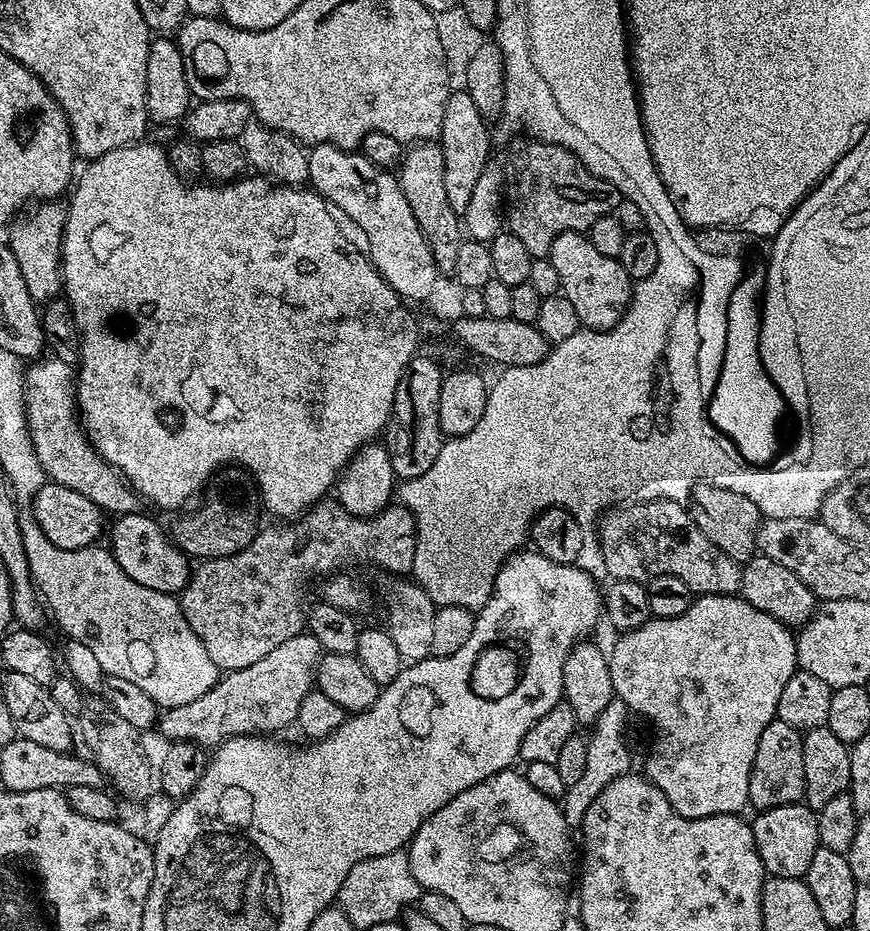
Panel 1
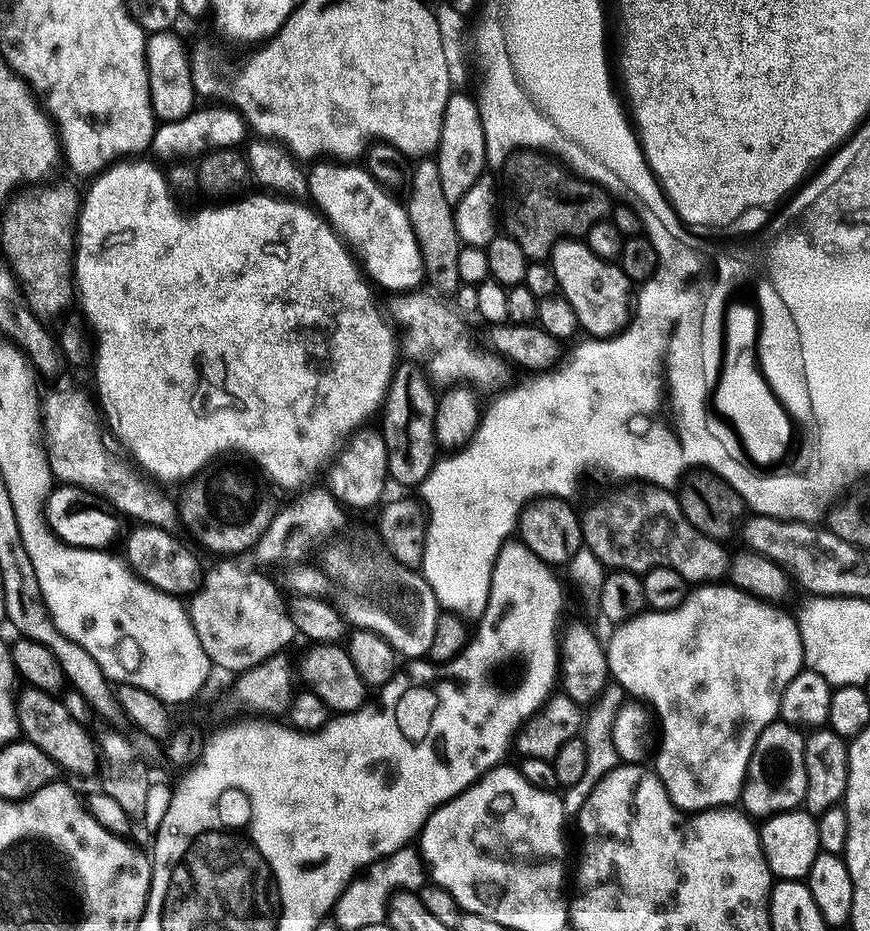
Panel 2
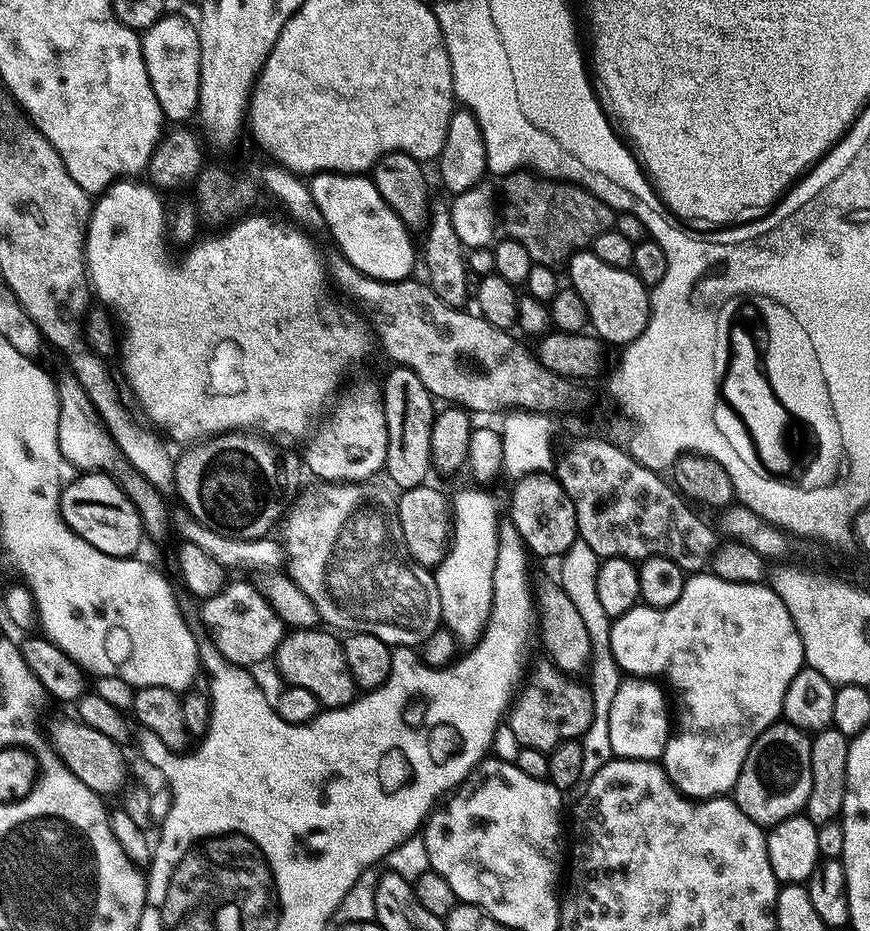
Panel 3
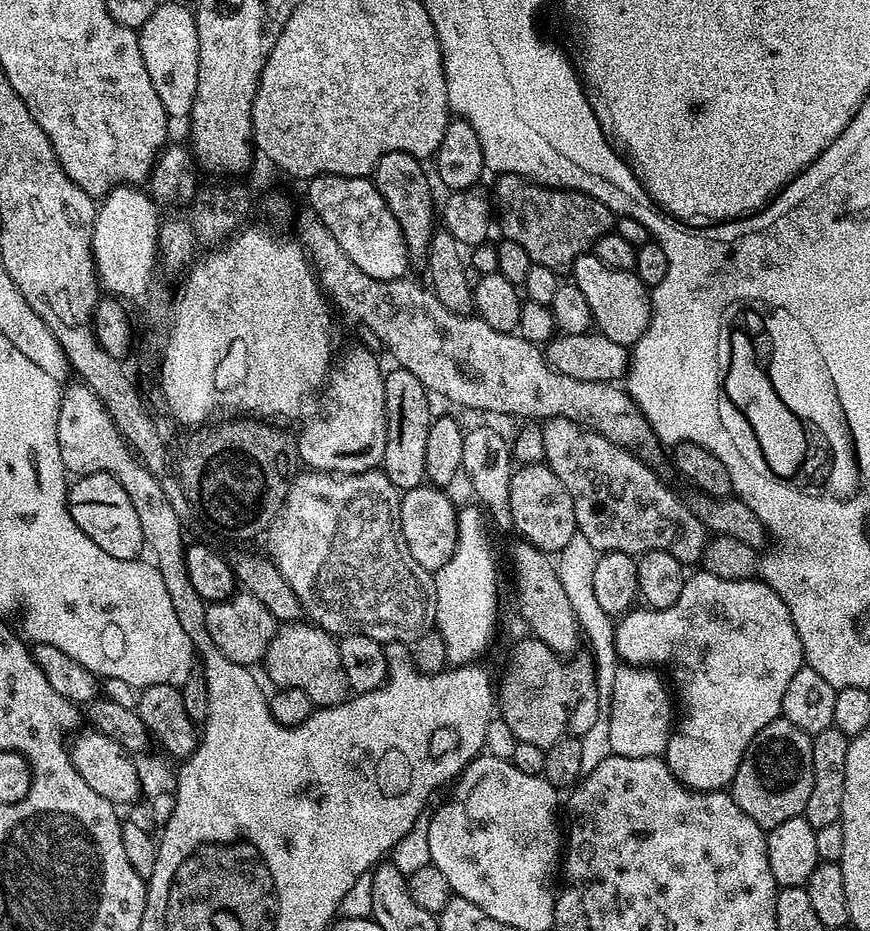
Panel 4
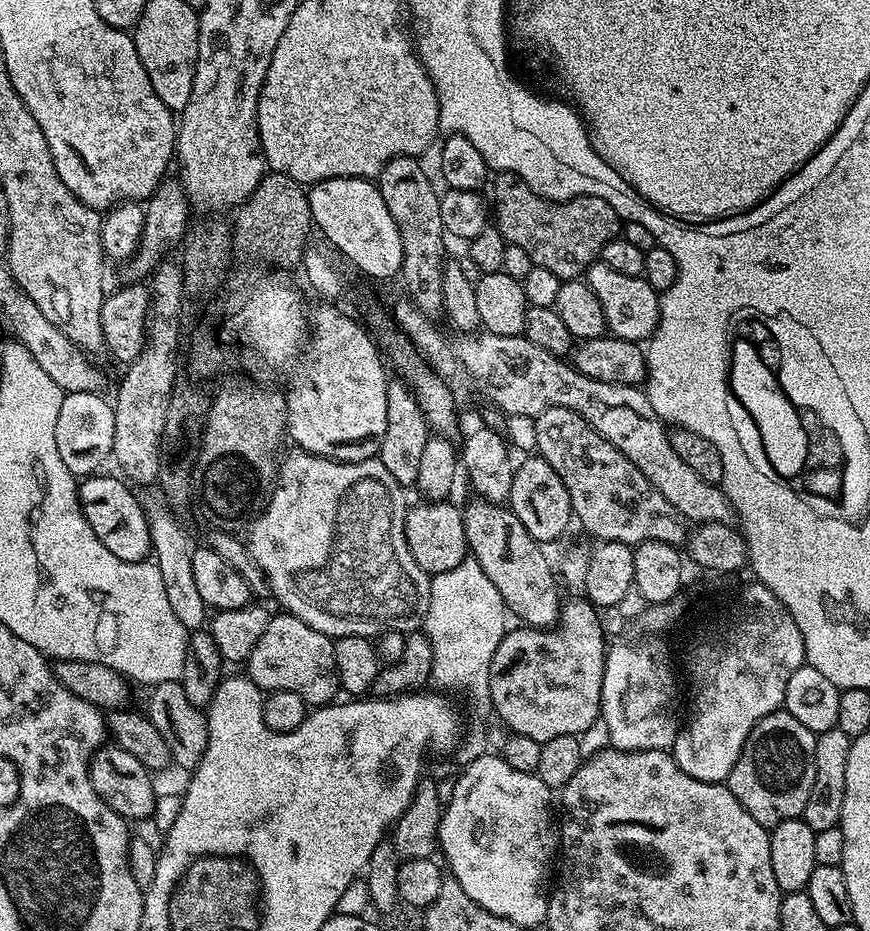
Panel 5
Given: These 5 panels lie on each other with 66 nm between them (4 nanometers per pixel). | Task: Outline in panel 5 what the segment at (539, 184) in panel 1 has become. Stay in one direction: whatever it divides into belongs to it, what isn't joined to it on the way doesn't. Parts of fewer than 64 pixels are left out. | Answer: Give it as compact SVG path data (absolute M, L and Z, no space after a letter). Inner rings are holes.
M496 172L491 177L490 188L491 184L490 204L493 209L496 207L494 227L504 235L505 244L513 244L526 250L533 264L546 266L546 270L558 274L562 282L583 277L588 267L599 261L602 246L606 246L606 242L621 235L622 218L614 210L614 206L610 206L610 202L597 196L575 196L573 200L548 200L544 196L539 196L534 190L530 190L530 186L526 186L526 182L513 172Z

